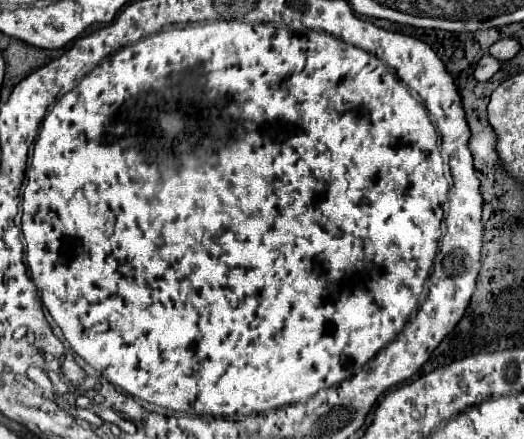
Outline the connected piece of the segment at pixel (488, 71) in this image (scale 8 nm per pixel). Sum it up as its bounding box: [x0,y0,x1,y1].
[473,55,501,81]

